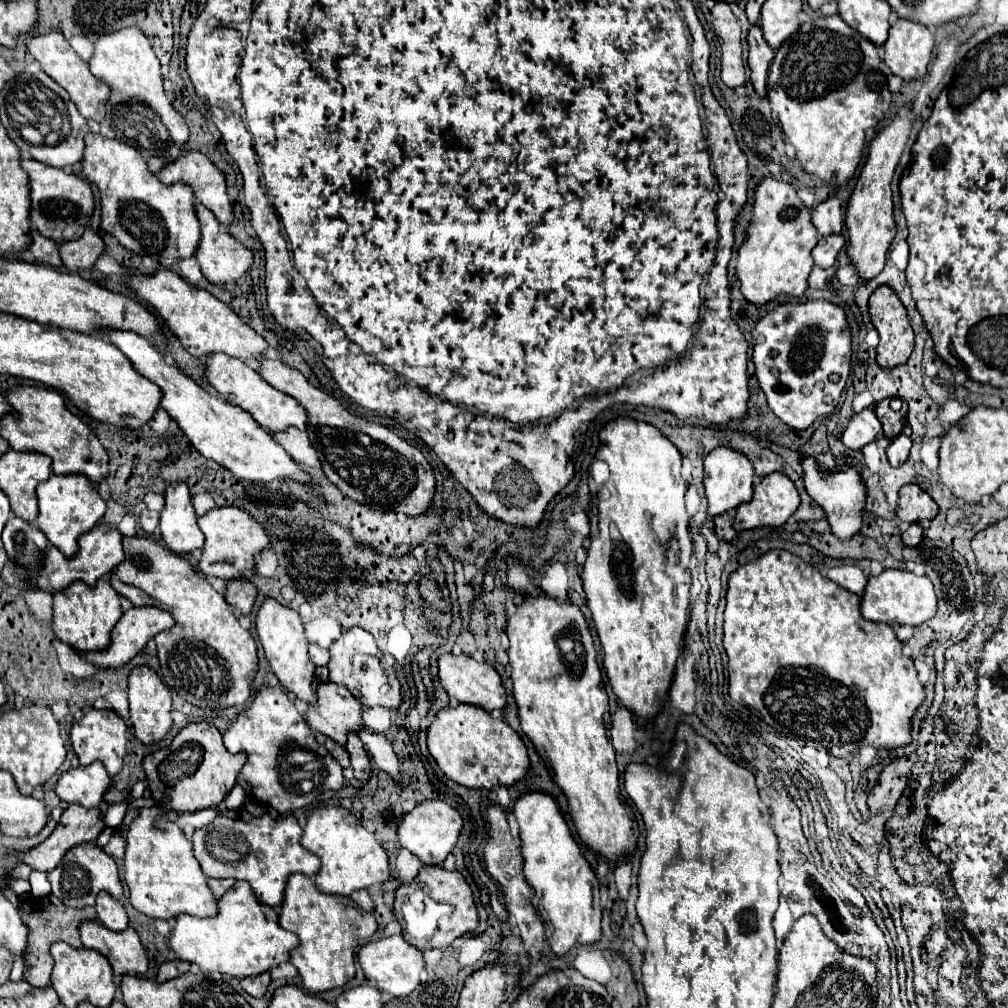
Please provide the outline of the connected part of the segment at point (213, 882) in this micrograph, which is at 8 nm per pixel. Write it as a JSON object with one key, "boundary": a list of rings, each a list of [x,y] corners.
{"boundary":[[[209,879],[209,887],[213,889],[213,895],[217,899],[221,899],[233,885],[235,885],[235,879]]]}

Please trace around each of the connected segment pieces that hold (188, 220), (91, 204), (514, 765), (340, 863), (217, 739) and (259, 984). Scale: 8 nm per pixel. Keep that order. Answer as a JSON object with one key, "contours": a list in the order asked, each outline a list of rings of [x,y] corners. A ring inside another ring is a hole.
{"contours":[[[[89,133],[85,137],[85,155],[83,155],[83,175],[87,181],[97,185],[101,193],[101,227],[103,231],[117,237],[117,241],[141,257],[151,257],[153,261],[159,259],[189,259],[195,255],[201,229],[195,215],[195,197],[189,185],[175,183],[175,185],[163,185],[145,165],[145,159],[131,147],[115,139],[105,139],[99,133]]],[[[23,159],[21,167],[29,175],[29,183],[31,183],[33,229],[37,229],[43,237],[49,237],[59,243],[81,237],[81,233],[89,225],[89,219],[95,209],[95,197],[93,197],[91,185],[73,173],[65,173],[63,169],[49,167],[35,159]]],[[[459,703],[459,705],[441,709],[427,731],[427,747],[429,747],[429,753],[433,755],[435,763],[439,765],[439,769],[445,775],[451,781],[465,785],[469,789],[491,789],[497,785],[511,787],[517,781],[521,781],[529,771],[529,755],[527,755],[527,747],[521,741],[521,737],[503,719],[493,717],[491,713],[487,713],[485,709],[475,707],[475,705]]],[[[319,807],[307,819],[303,829],[301,845],[321,859],[321,869],[315,877],[317,889],[321,893],[351,895],[353,891],[367,889],[373,883],[385,883],[391,879],[389,859],[385,849],[377,843],[373,833],[369,833],[361,821],[343,807]]],[[[191,723],[187,725],[169,747],[159,749],[143,759],[143,771],[147,775],[147,785],[151,797],[163,811],[195,813],[199,809],[219,805],[233,785],[237,783],[237,773],[247,761],[245,753],[229,753],[221,741],[221,733],[213,723]]],[[[261,973],[261,975],[255,975],[255,977],[245,977],[245,979],[241,981],[241,987],[243,987],[251,997],[261,999],[261,997],[267,993],[269,983],[271,983],[269,973]]]]}

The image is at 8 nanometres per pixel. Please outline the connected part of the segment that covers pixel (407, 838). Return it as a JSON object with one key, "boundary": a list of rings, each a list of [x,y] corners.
{"boundary":[[[429,799],[417,805],[411,813],[407,813],[399,825],[399,843],[409,849],[413,855],[421,859],[423,865],[443,865],[447,855],[453,851],[463,829],[463,817],[457,809],[447,805],[445,801]]]}

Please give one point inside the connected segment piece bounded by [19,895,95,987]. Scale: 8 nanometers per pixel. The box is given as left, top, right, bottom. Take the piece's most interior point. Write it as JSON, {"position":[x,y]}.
{"position":[49,920]}

